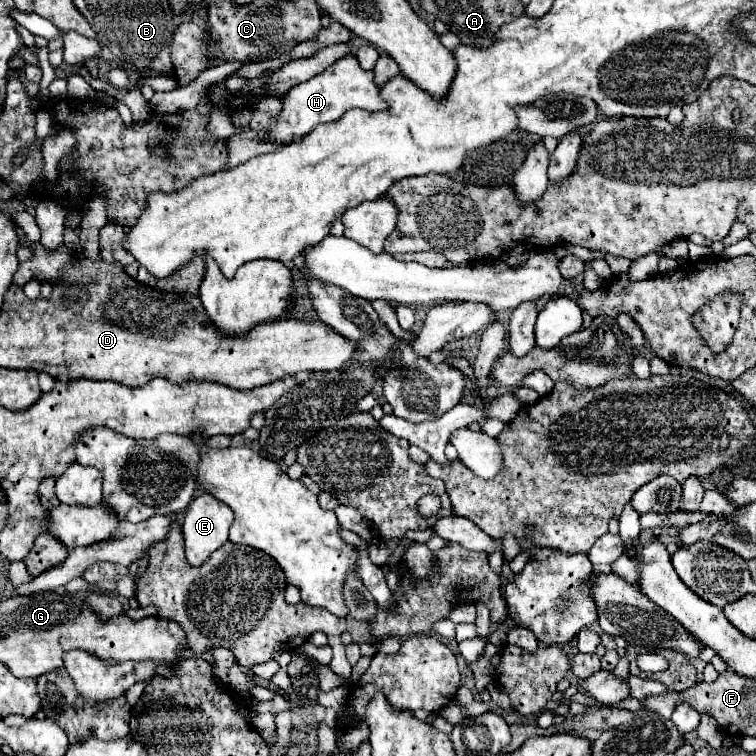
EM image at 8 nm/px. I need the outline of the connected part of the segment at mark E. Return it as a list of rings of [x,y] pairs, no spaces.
[[[208,493],[196,497],[188,505],[182,523],[182,535],[186,543],[186,561],[192,567],[202,565],[210,553],[228,541],[232,519],[232,509]]]

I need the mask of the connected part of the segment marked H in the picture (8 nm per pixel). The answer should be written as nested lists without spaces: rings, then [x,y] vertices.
[[[346,55],[330,65],[322,75],[292,87],[282,97],[282,113],[278,119],[268,113],[254,111],[250,119],[250,129],[254,131],[270,131],[270,139],[276,143],[290,143],[298,137],[308,135],[316,125],[330,123],[340,119],[348,109],[360,107],[366,111],[388,109],[388,103],[380,97],[380,87],[374,83],[374,71],[364,71],[354,55]]]

